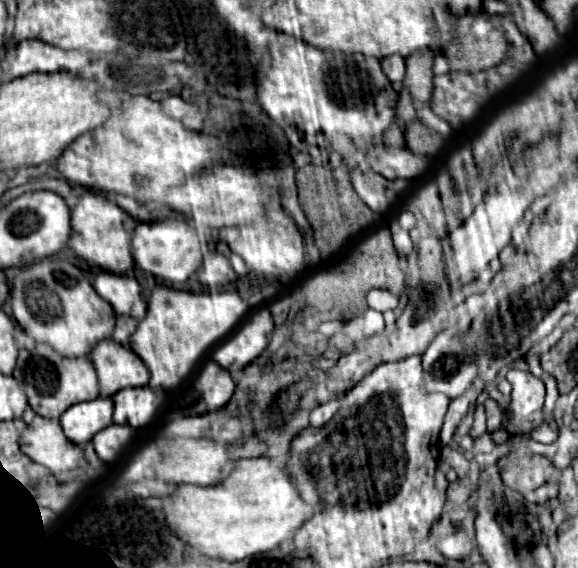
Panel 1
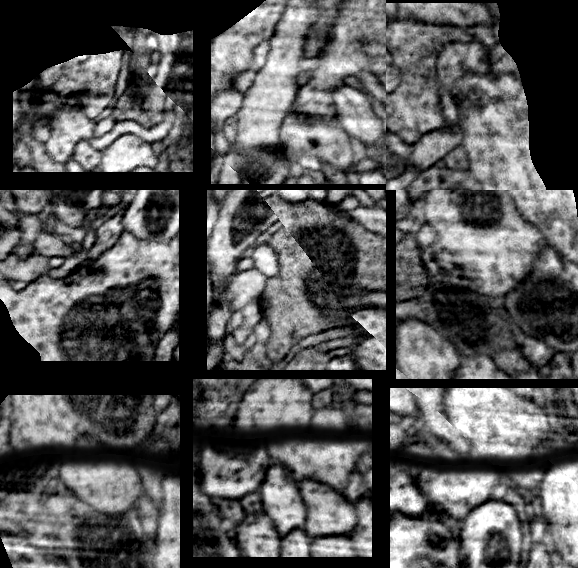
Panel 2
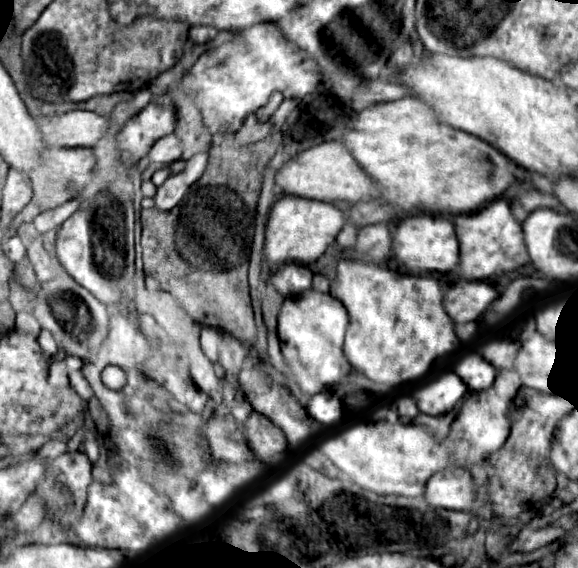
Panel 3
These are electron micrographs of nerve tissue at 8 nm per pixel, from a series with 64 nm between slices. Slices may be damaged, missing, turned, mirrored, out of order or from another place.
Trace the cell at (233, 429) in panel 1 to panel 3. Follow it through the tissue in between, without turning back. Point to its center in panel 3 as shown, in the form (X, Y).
(266, 438)

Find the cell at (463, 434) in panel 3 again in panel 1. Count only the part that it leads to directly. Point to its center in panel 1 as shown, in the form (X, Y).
(42, 440)

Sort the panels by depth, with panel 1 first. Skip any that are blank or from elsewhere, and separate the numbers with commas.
1, 2, 3

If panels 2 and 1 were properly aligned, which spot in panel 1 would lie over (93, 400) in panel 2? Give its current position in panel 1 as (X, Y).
(346, 481)

